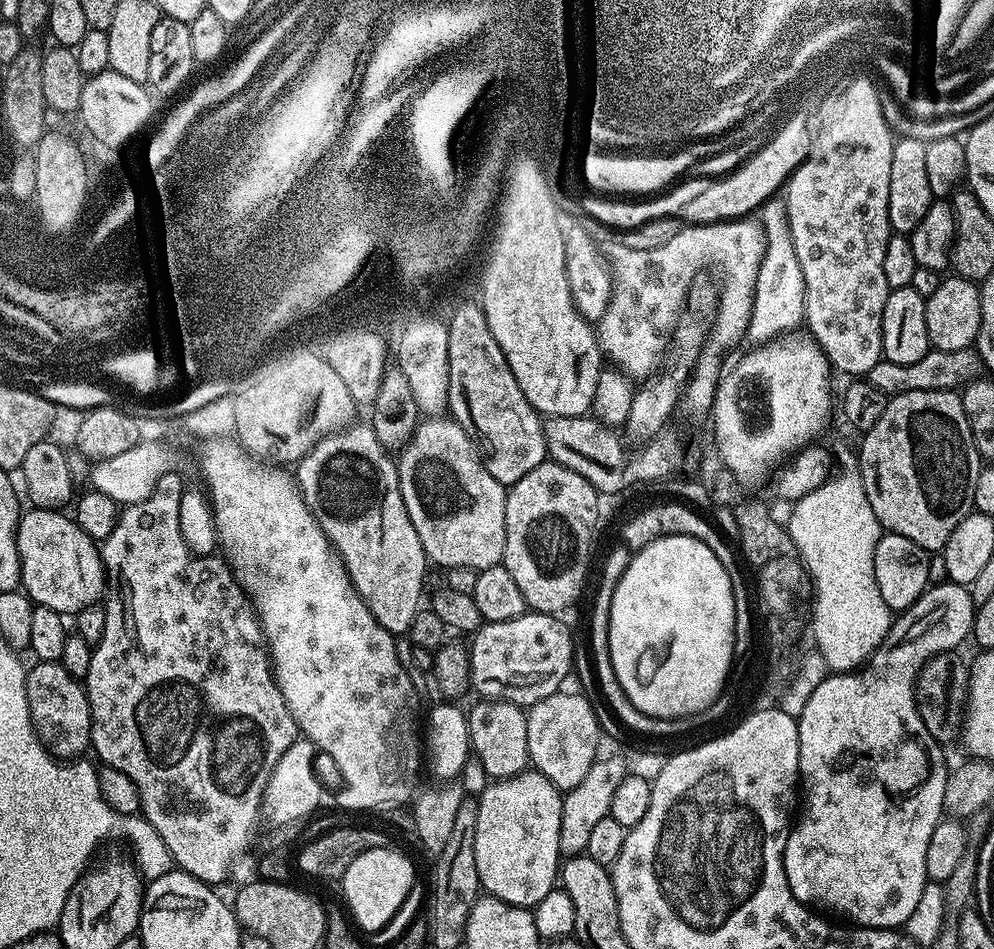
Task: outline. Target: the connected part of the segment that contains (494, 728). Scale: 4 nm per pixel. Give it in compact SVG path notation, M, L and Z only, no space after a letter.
M491 698L467 709L468 743L474 760L493 781L509 780L518 776L529 767L528 743L526 742L526 722L528 717L525 709L509 700Z

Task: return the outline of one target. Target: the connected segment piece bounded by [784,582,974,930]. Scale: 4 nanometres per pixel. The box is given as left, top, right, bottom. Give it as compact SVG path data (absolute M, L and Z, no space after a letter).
M945 582L931 585L918 599L893 619L892 628L879 648L868 657L866 663L851 671L829 674L817 689L810 694L809 702L798 717L798 746L800 747L800 774L802 796L804 792L804 813L800 821L791 825L788 841L784 844L784 869L790 882L790 890L798 902L820 908L833 908L836 912L845 912L853 925L862 928L890 928L893 930L904 926L914 913L922 898L924 885L929 882L926 874L926 846L930 846L930 834L934 834L934 826L945 815L944 795L948 781L949 765L944 765L945 749L937 744L935 738L926 730L916 705L916 679L920 676L924 664L943 652L959 649L959 644L969 639L972 631L974 605L972 593L963 584Z

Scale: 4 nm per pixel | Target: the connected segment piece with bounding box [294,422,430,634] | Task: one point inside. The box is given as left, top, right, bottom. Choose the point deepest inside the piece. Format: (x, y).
(349, 483)

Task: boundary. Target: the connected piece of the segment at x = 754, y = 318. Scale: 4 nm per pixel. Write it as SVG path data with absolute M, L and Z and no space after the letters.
M770 199L759 209L758 219L764 227L766 250L758 270L756 289L753 292L749 325L796 324L804 320L804 279L798 254L794 250L783 199L773 203Z

